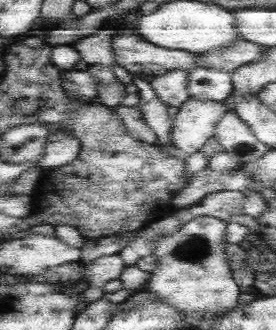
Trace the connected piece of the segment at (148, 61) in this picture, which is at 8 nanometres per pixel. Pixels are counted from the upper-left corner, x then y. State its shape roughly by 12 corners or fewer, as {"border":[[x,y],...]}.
{"border":[[136,35],[112,39],[114,61],[160,77],[196,67],[196,53],[152,45]]}

